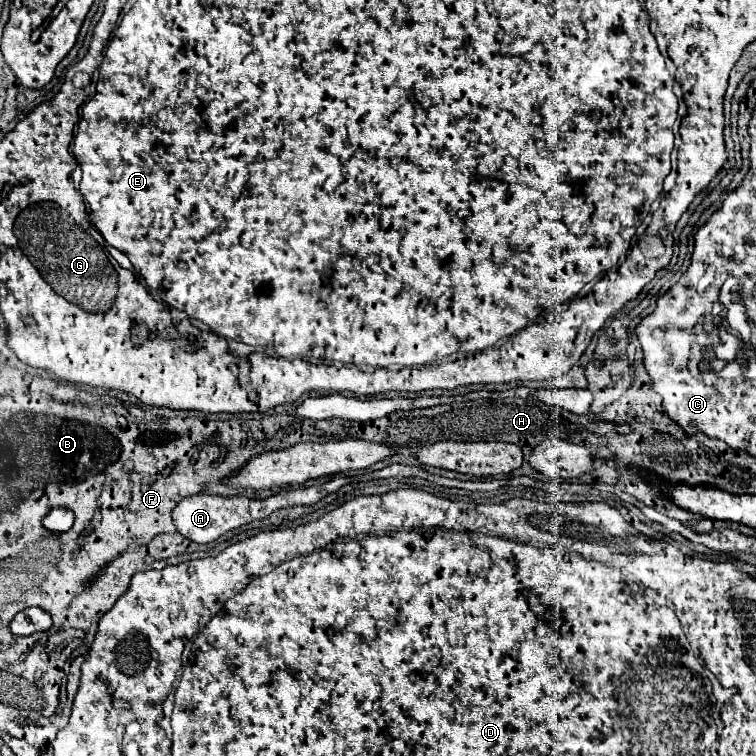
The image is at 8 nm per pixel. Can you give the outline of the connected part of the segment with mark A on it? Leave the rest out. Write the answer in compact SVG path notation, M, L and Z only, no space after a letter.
M279 492L273 494L269 498L257 500L257 498L249 498L249 496L213 496L213 494L195 494L195 496L187 496L183 498L175 508L173 508L173 524L177 528L177 532L181 532L185 538L197 542L197 544L209 544L213 540L217 540L221 534L235 530L243 524L249 524L253 520L265 518L271 512L287 506L287 492Z

